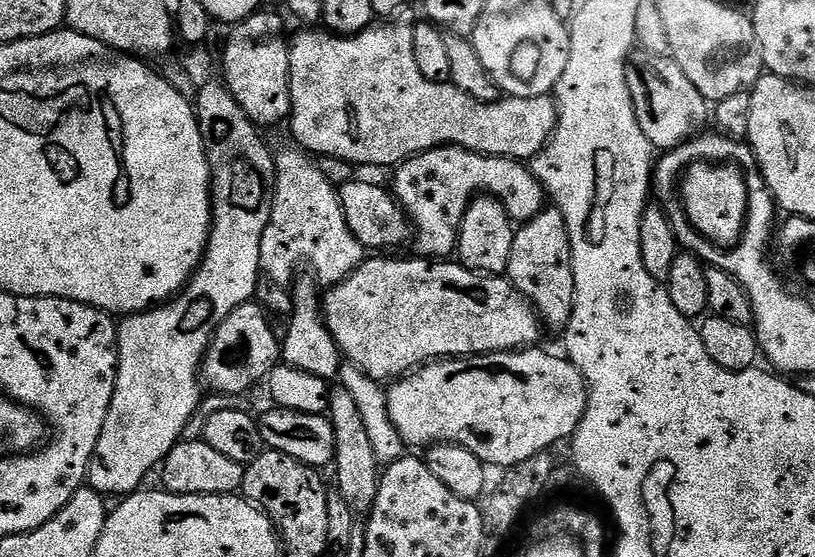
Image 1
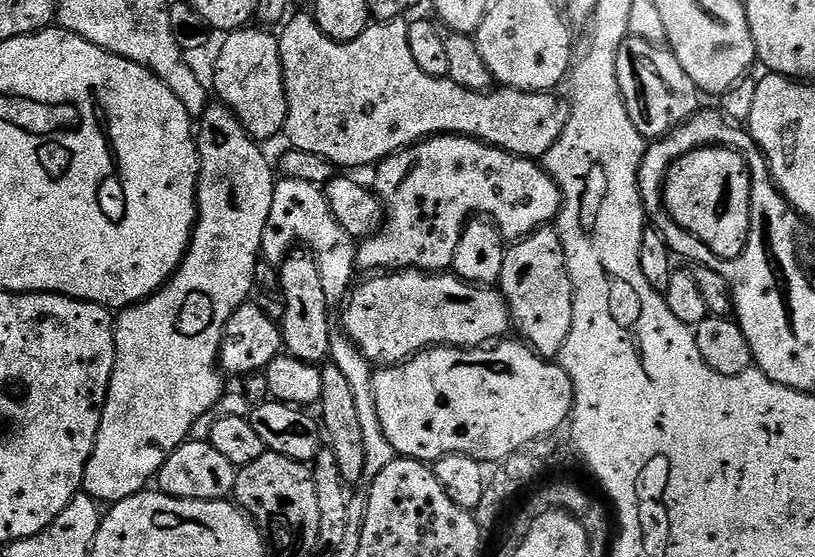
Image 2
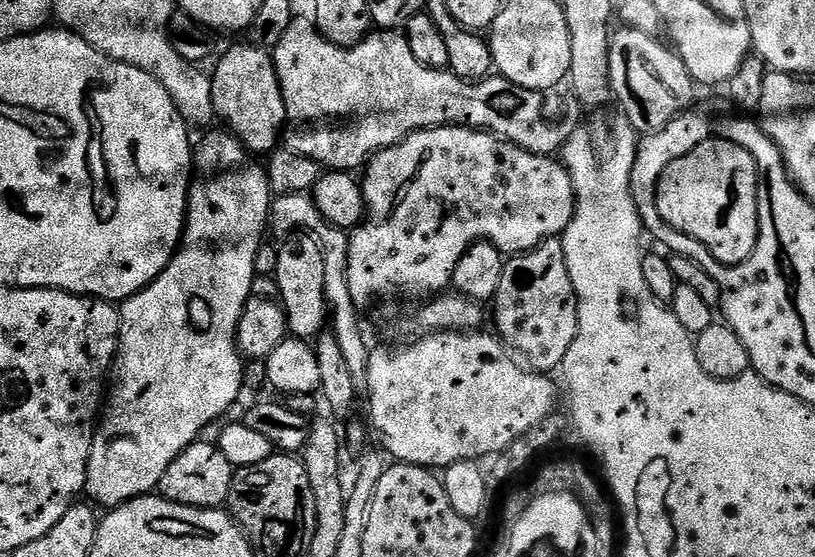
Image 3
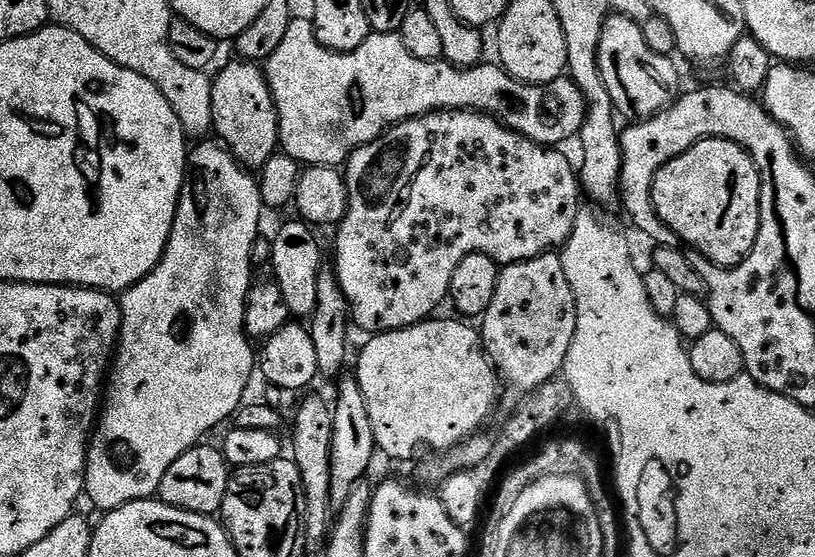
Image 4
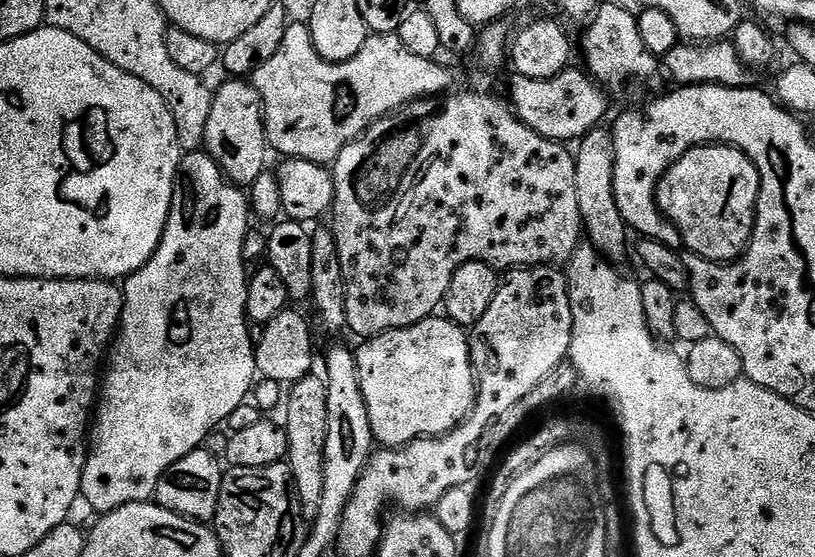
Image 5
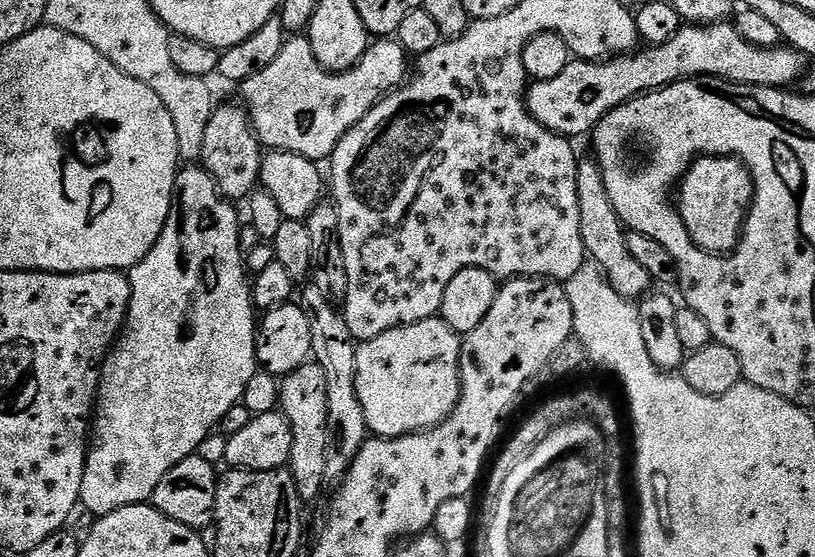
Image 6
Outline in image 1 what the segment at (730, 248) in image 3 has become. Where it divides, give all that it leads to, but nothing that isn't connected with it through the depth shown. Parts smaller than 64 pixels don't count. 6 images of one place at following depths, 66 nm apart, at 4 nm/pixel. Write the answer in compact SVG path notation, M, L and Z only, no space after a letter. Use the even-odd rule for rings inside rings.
M692 164L681 177L681 200L688 220L711 242L735 245L743 235L748 212L748 186L743 171L735 165Z

